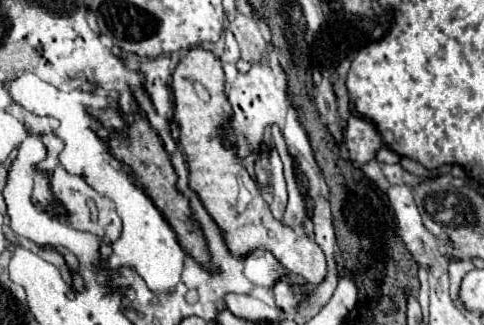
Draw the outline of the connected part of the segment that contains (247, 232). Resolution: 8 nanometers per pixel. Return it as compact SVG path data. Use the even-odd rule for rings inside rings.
M202 47L190 49L174 69L172 89L176 103L174 121L180 127L178 139L190 167L190 189L198 195L204 209L210 213L222 237L226 237L226 247L230 253L234 253L234 257L242 257L254 249L268 249L290 273L304 277L312 285L320 283L326 275L322 249L312 239L308 239L302 229L292 229L272 217L254 179L246 173L236 155L226 151L220 143L222 135L218 125L230 115L230 105L224 95L222 61ZM194 83L198 83L208 95L200 95L202 91Z

